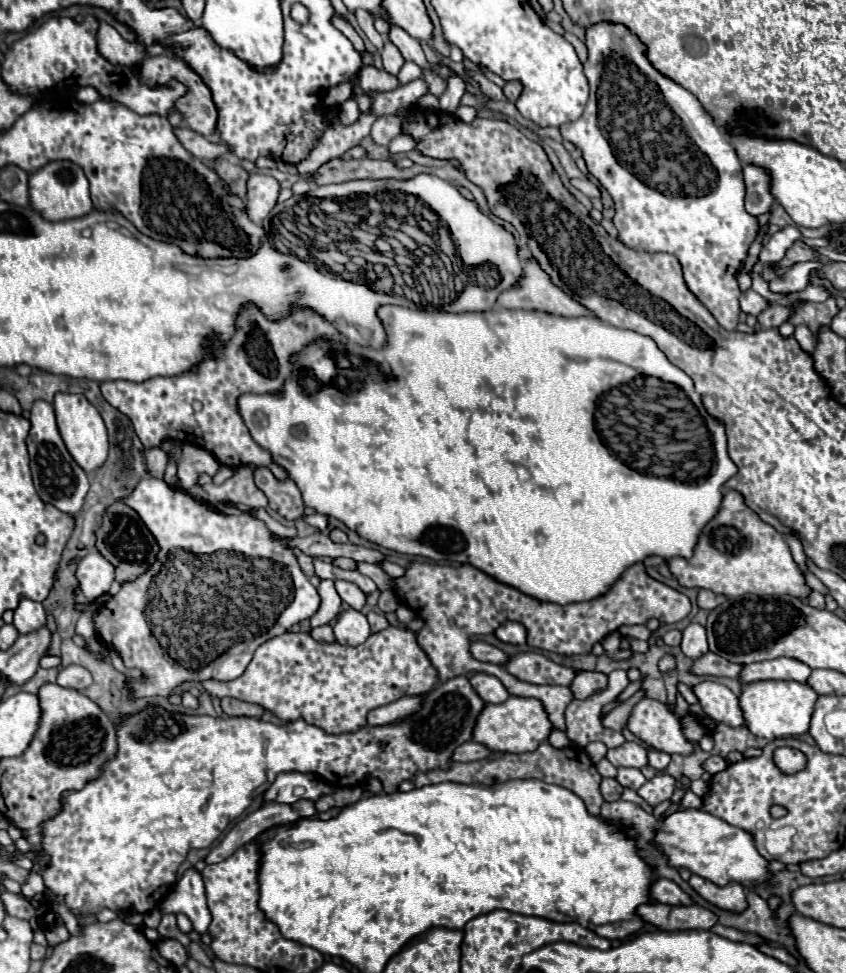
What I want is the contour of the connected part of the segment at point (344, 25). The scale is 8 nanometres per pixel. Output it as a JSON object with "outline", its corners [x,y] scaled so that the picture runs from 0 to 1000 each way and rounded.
{"outline":[[[397,14],[397,16],[392,16],[391,23],[407,35],[407,37],[409,37],[409,39],[411,39],[411,41],[414,41],[414,43],[416,43],[416,47],[418,47],[421,53],[430,55],[430,43],[428,43],[428,39],[423,37],[423,33],[421,33],[407,18],[402,18],[402,16]]]}

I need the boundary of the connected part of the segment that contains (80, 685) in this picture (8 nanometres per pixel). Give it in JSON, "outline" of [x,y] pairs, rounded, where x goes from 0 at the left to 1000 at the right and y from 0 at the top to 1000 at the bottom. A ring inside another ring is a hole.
{"outline":[[[78,684],[73,687],[73,691],[69,693],[69,699],[66,699],[69,705],[73,707],[87,707],[87,709],[99,709],[109,703],[109,695],[102,687],[97,684]]]}

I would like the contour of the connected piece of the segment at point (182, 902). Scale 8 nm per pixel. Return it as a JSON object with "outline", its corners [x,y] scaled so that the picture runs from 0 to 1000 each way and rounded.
{"outline":[[[229,892],[217,896],[217,900],[208,906],[208,915],[196,921],[196,927],[191,927],[189,935],[206,937],[206,939],[220,939],[225,948],[229,950],[229,956],[239,962],[239,968],[243,972],[251,970],[251,962],[246,958],[251,939],[243,931],[239,900]]]}

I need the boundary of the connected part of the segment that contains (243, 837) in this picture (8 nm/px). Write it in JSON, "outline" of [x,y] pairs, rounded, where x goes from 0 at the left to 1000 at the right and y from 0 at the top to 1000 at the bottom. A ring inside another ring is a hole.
{"outline":[[[352,822],[352,826],[310,826],[303,835],[298,835],[293,841],[281,845],[267,861],[248,874],[243,880],[243,888],[258,888],[274,880],[284,869],[293,867],[310,855],[324,851],[324,849],[350,849],[355,843],[371,843],[376,839],[371,824],[366,822]]]}

